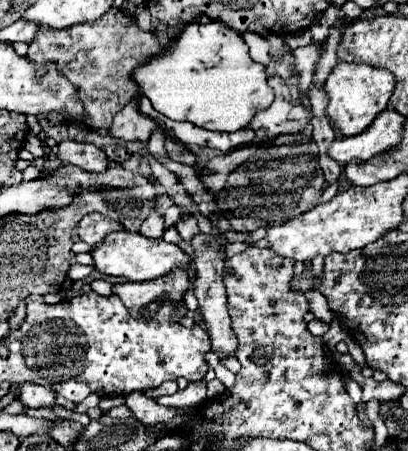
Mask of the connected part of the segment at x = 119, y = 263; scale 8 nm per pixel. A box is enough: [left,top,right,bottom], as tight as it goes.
[91,230,189,282]

